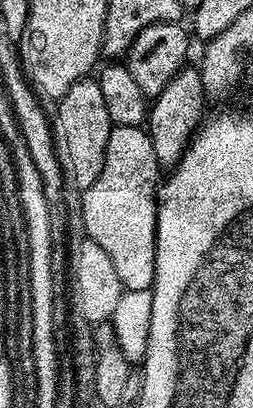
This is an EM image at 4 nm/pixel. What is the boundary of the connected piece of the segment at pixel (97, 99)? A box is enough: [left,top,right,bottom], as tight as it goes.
[51,79,114,194]

